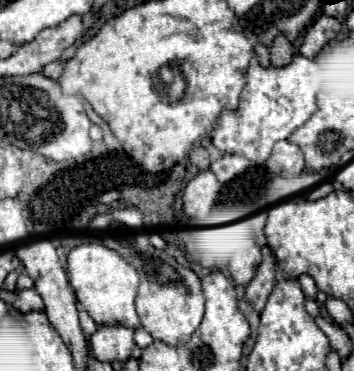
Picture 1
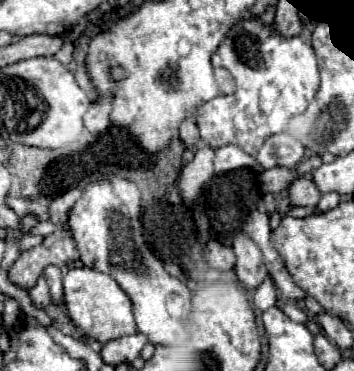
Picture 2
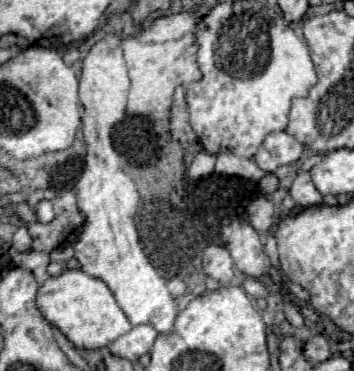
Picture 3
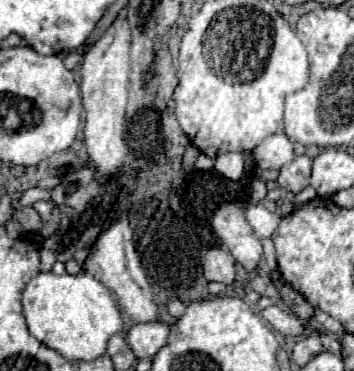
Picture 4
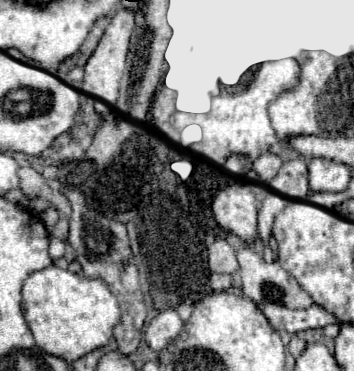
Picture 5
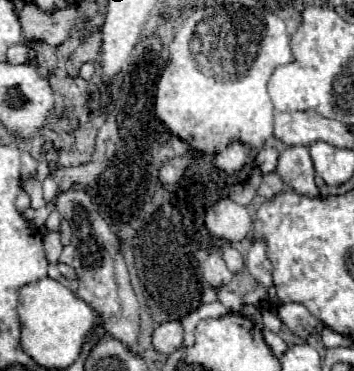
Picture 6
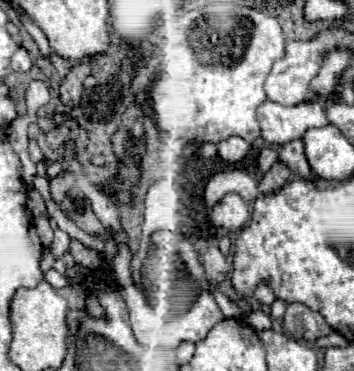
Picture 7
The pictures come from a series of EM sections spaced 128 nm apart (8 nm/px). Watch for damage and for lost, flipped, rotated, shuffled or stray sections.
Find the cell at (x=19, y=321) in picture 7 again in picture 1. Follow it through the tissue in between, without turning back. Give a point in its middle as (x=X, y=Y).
(x=104, y=286)

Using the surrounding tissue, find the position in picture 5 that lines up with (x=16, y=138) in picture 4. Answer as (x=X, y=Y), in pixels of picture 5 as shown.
(x=18, y=134)

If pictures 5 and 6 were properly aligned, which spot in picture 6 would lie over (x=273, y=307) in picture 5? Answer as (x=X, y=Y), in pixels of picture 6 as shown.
(x=269, y=315)

